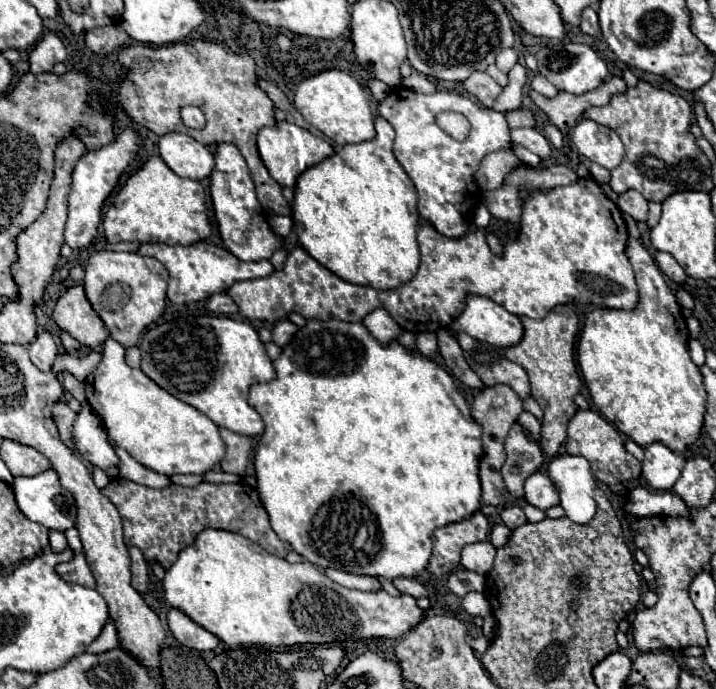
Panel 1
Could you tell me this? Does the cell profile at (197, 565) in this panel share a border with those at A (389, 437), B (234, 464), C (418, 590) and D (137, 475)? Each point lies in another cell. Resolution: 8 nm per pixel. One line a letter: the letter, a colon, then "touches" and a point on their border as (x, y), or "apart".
A: touches (313, 564)
B: apart
C: touches (409, 595)
D: apart

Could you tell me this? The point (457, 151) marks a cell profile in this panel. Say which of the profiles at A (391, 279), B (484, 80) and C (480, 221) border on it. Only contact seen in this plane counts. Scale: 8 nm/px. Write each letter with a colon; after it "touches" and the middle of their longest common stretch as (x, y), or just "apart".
A: touches (401, 165)
B: touches (475, 101)
C: touches (471, 215)

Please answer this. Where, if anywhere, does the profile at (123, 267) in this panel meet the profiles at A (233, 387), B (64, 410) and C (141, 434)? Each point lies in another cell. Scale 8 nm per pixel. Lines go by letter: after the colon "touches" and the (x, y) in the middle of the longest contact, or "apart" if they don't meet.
A: touches (145, 331)
B: apart
C: touches (117, 342)

